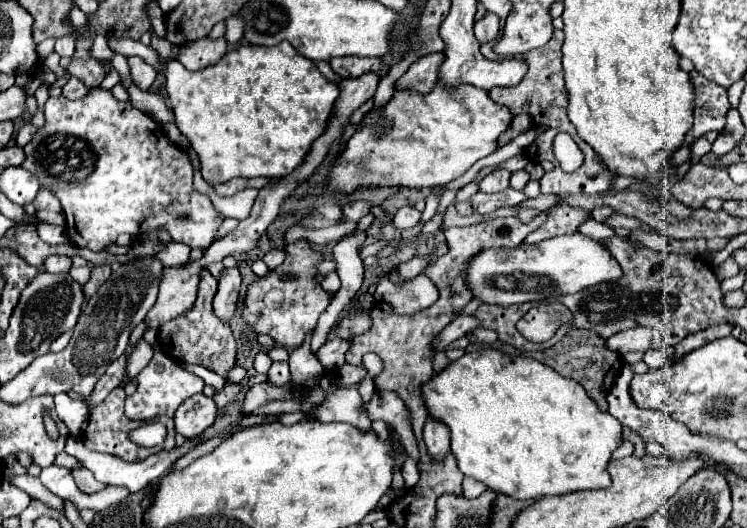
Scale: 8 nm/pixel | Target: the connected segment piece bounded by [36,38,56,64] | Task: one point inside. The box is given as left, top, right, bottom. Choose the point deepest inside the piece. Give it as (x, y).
(44, 49)

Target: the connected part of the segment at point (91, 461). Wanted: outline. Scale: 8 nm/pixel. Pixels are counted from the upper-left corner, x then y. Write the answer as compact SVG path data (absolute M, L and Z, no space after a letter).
M69 437L67 439L67 445L65 445L65 451L69 455L73 455L85 469L89 469L93 473L93 477L103 483L103 485L115 485L115 487L127 487L130 493L137 493L141 491L143 487L147 487L153 479L165 475L169 471L169 467L179 459L183 457L185 453L189 453L189 449L193 449L195 445L201 443L201 437L195 437L195 439L189 439L183 447L175 447L175 451L161 451L157 455L151 455L147 457L145 461L137 461L137 463L129 463L117 455L111 455L111 453L99 453L99 451L87 451L85 445L81 443L81 439L77 437Z

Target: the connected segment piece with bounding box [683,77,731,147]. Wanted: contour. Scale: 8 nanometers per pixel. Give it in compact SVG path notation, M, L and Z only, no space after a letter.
M695 77L691 79L695 87L695 107L693 107L693 127L687 133L683 147L697 141L707 131L721 131L725 127L725 115L731 109L727 101L727 91L709 79Z

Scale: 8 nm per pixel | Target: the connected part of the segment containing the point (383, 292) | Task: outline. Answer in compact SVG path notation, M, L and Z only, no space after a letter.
M421 271L415 279L401 285L395 285L389 279L381 279L375 291L375 299L389 303L399 315L411 315L431 307L439 299L439 293L431 279Z

